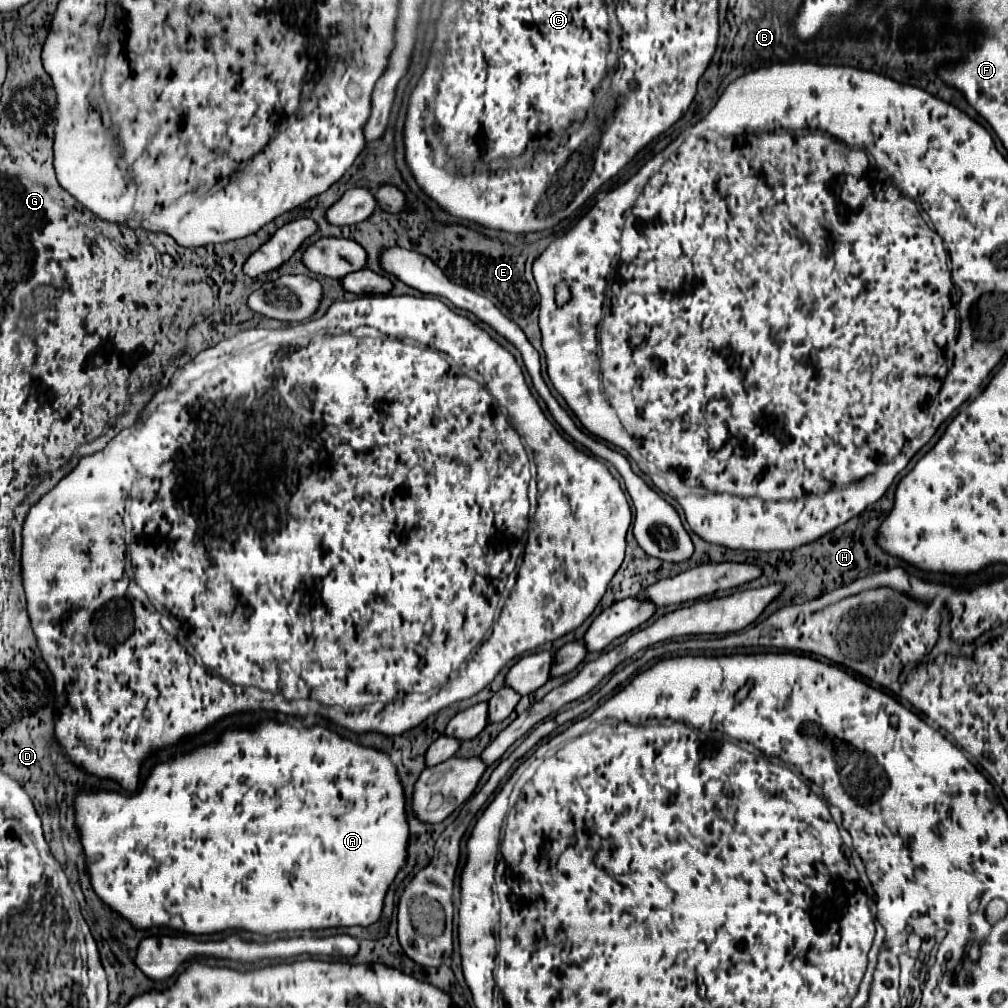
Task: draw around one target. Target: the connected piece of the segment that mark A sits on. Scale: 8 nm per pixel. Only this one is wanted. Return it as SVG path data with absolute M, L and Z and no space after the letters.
M261 720L257 722L253 728L245 728L239 730L235 726L229 726L221 732L221 736L215 742L197 746L185 754L181 754L179 758L167 760L167 762L157 762L151 770L149 776L145 778L143 786L135 792L135 794L123 794L117 790L77 790L75 794L75 826L79 832L79 840L83 844L83 854L85 854L85 862L87 862L87 872L89 872L89 880L91 880L91 888L93 892L99 896L99 900L109 906L113 912L117 912L121 918L125 918L135 930L149 930L149 928L171 928L177 932L185 932L185 934L197 934L197 936L205 936L205 934L219 934L223 930L247 930L247 932L257 932L261 936L271 936L271 934L281 934L281 932L305 932L305 930L327 930L327 928L341 928L341 926L371 926L375 922L379 922L381 914L383 914L383 904L385 904L385 894L389 890L389 886L393 884L395 876L407 866L407 858L409 858L409 810L405 808L405 790L403 784L399 780L399 772L397 772L397 764L391 760L389 754L373 748L373 746L361 746L349 738L339 736L335 730L325 728L325 726L301 726L295 728L291 724L283 724L283 722L275 722L275 720Z

